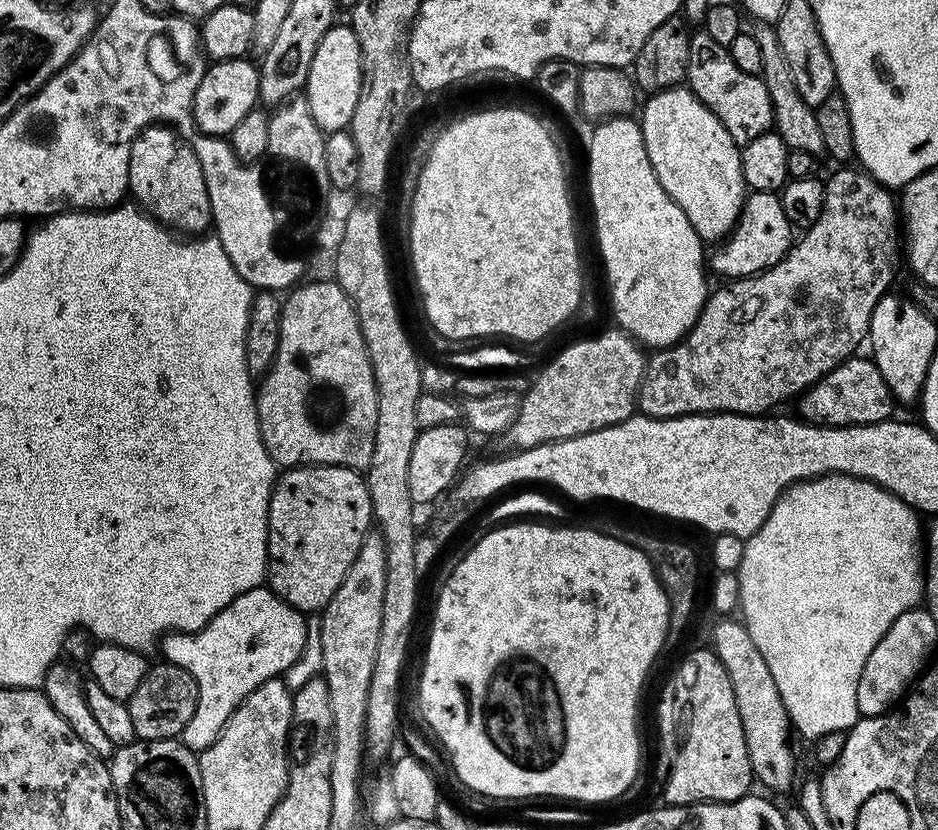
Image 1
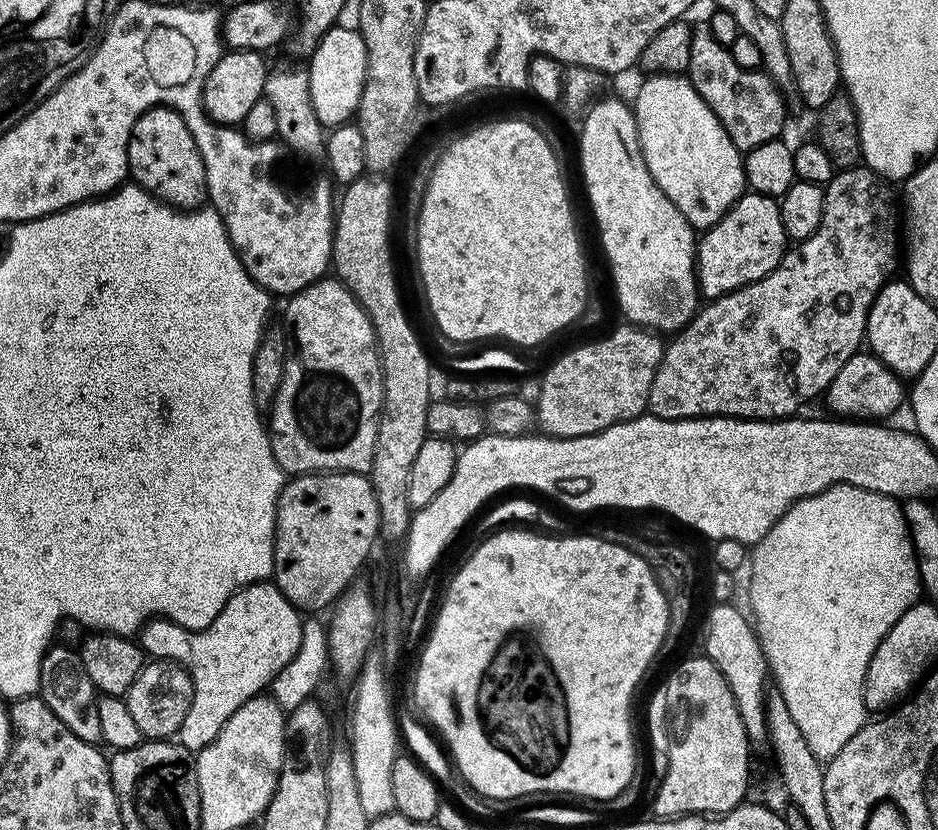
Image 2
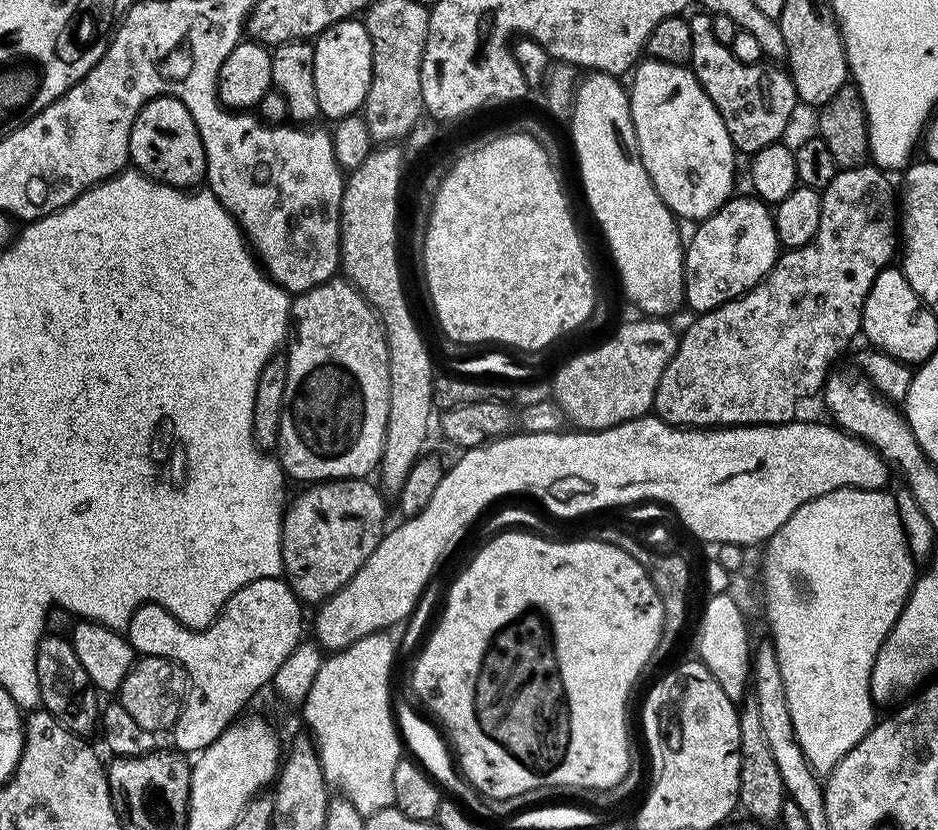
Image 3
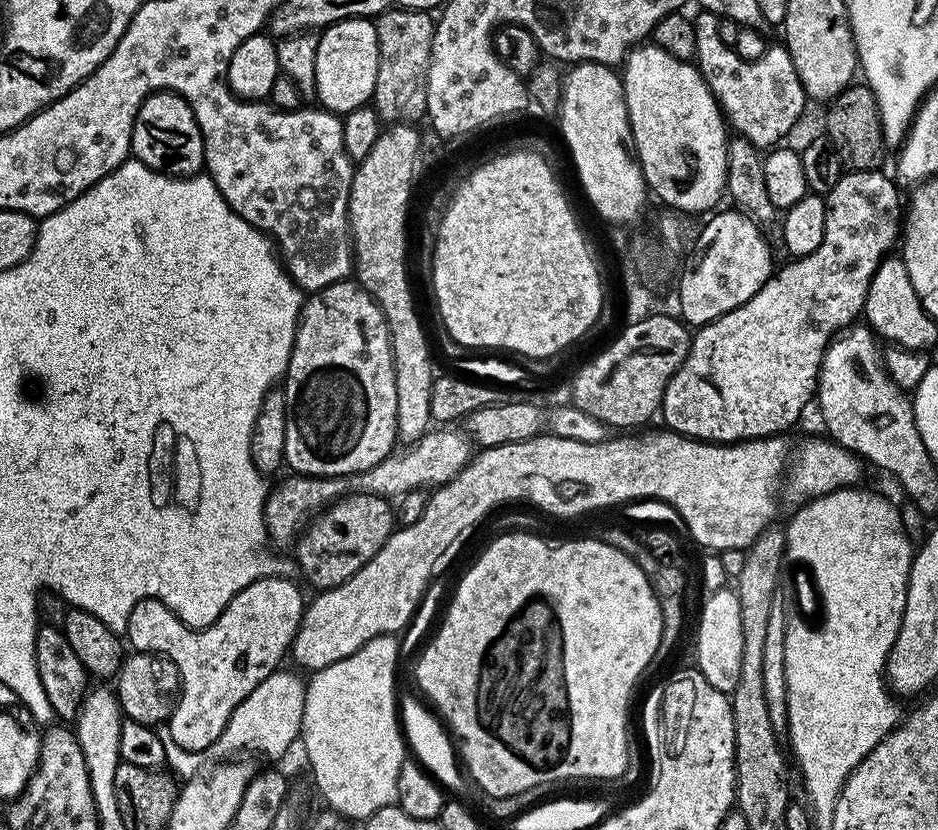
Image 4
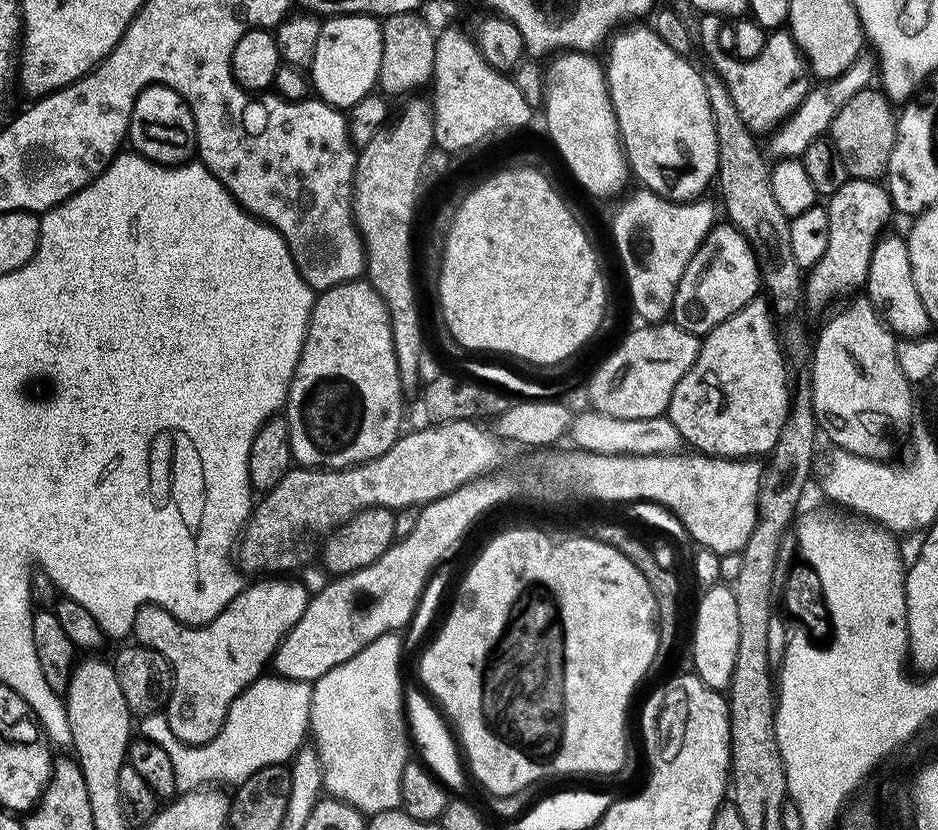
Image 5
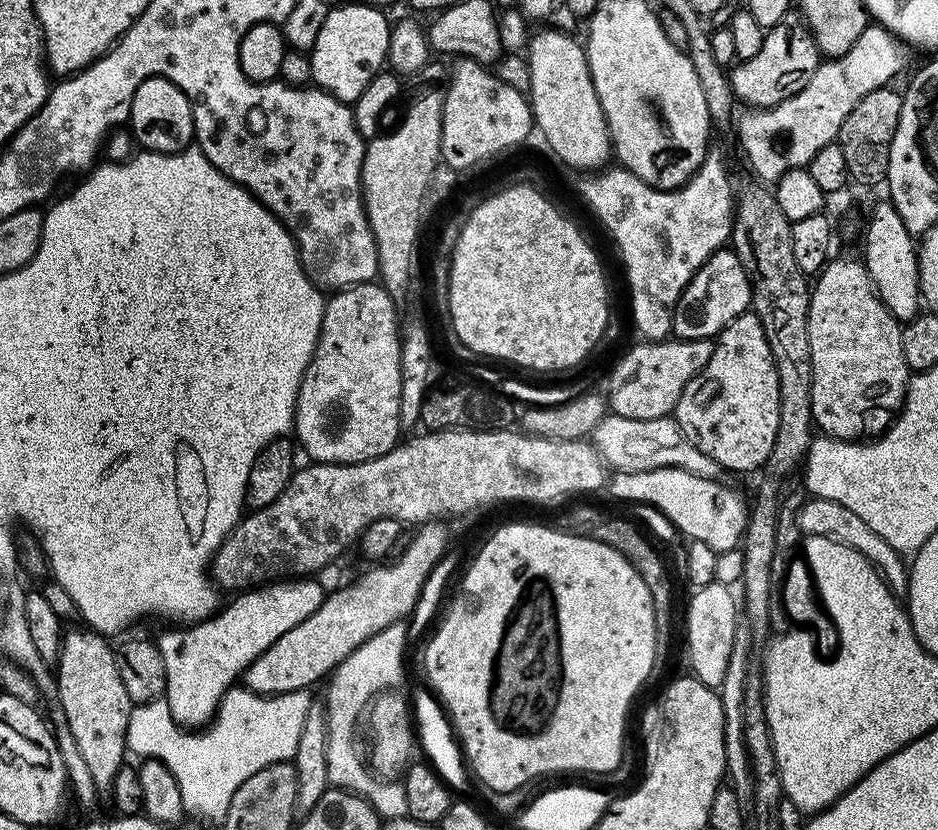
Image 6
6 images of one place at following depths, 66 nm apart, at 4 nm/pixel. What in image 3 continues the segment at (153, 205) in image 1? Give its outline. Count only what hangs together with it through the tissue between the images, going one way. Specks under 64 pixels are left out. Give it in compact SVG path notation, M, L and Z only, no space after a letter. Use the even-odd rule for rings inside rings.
M155 96L144 103L142 110L138 110L130 126L128 158L135 171L172 188L195 189L199 185L196 183L199 180L201 183L208 175L206 150L202 146L198 126L194 126L190 110L186 110L181 100L173 96Z

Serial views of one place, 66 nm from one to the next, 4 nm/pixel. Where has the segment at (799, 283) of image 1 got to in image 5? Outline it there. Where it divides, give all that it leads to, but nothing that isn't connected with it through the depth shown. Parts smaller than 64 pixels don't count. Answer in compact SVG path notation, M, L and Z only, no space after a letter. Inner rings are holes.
M849 178L842 190L830 197L826 207L830 214L830 246L826 246L826 254L818 258L806 276L806 304L812 308L826 307L839 292L865 287L876 241L885 235L887 228L884 227L894 216L892 197L887 187L874 180ZM764 298L752 300L742 310L738 310L738 314L734 314L730 318L726 318L726 322L714 326L714 330L710 330L708 335L701 339L698 358L692 363L690 370L686 370L686 374L682 374L678 386L674 388L674 394L670 398L670 406L666 413L667 418L670 422L674 422L681 441L683 441L687 447L689 444L689 446L692 447L689 449L695 450L697 453L705 456L720 456L724 460L751 460L753 458L767 457L778 442L778 434L782 434L782 426L788 417L788 405L790 403L788 368L790 369L790 364L785 357L784 349L778 335L778 324L774 319L774 313L769 301Z

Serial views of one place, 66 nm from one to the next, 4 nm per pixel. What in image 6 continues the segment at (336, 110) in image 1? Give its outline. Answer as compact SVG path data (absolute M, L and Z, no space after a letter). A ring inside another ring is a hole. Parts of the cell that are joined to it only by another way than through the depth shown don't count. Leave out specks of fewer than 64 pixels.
M367 2L344 4L329 11L318 42L312 47L312 78L324 91L345 102L354 102L386 64L390 20Z

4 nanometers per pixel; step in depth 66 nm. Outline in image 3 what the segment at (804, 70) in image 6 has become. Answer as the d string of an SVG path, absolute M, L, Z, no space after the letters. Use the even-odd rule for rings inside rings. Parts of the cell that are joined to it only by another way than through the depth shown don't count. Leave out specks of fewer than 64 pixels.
M703 10L697 13L696 17L688 20L690 34L694 38L690 67L702 90L706 90L706 98L714 102L714 110L722 114L722 122L726 122L726 134L730 134L737 153L751 154L783 141L784 131L798 109L791 76L783 67L772 62L738 62L731 47L714 38L712 16Z

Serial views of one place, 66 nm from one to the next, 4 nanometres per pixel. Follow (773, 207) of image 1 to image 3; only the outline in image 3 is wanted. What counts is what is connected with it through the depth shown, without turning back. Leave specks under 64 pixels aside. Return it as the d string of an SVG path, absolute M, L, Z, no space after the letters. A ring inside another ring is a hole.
M752 194L733 195L709 220L699 221L695 228L696 233L692 241L687 241L684 253L684 302L696 314L709 312L734 298L745 296L776 267L782 255L773 209Z

